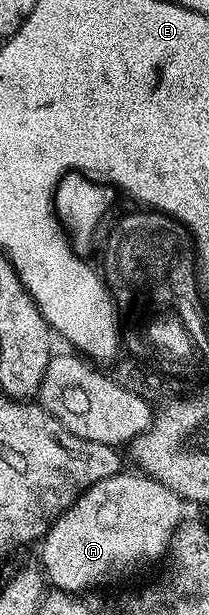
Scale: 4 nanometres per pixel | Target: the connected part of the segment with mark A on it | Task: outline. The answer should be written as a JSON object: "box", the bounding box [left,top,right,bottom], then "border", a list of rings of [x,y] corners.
{"box":[38,472,186,595],"border":[[[121,472],[94,484],[44,535],[38,546],[39,565],[55,589],[75,595],[92,592],[169,553],[176,530],[185,521],[186,503],[158,480],[135,473]]]}

